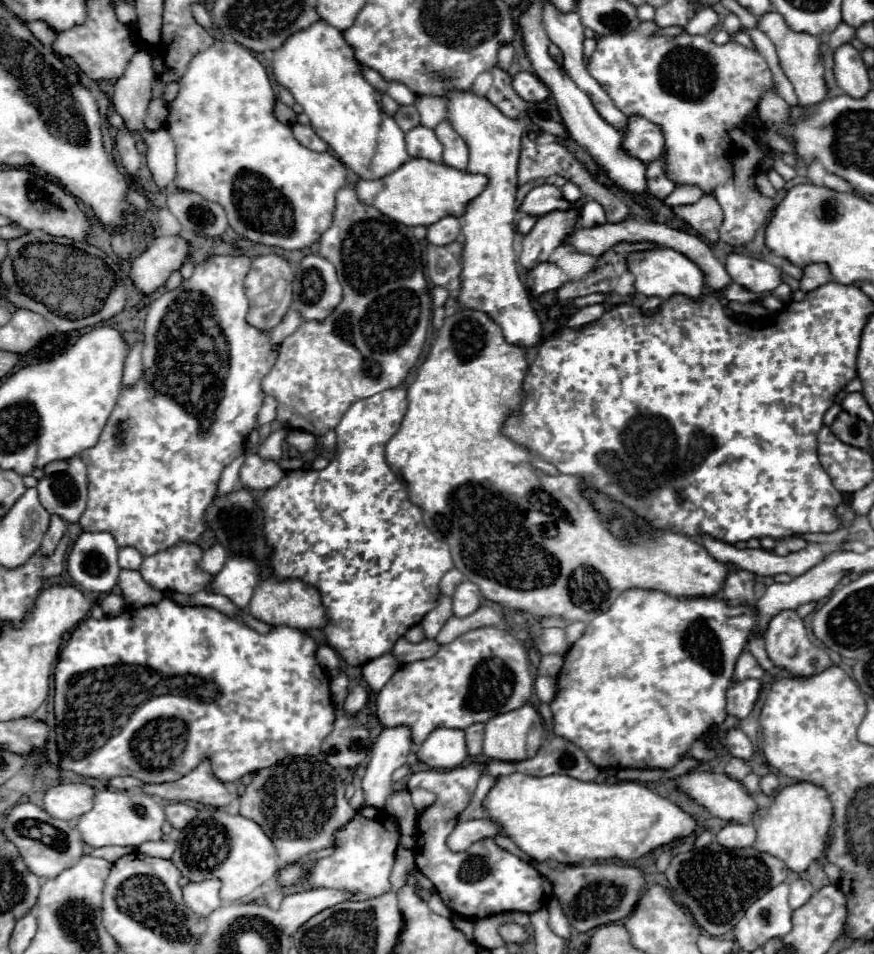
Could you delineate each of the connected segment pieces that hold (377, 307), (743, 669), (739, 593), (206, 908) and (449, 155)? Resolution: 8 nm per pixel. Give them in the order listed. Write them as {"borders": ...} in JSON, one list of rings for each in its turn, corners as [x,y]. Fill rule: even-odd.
{"borders":[[[[344,187],[338,191],[334,223],[320,237],[318,253],[336,267],[344,289],[342,301],[324,323],[302,323],[294,335],[286,337],[274,367],[262,379],[262,391],[278,401],[278,421],[284,427],[302,429],[316,437],[334,429],[354,401],[398,387],[406,379],[408,369],[414,367],[424,347],[432,317],[432,299],[420,261],[422,249],[412,227],[384,219],[378,209],[360,203],[354,189]]],[[[744,649],[736,663],[736,669],[734,669],[734,681],[742,681],[742,679],[750,679],[750,677],[762,679],[762,675],[764,675],[764,671],[758,665],[758,661],[754,659],[754,655],[748,649]]],[[[742,569],[742,573],[732,571],[726,579],[726,585],[722,589],[720,599],[726,599],[726,603],[754,603],[756,577],[744,569]]],[[[206,879],[200,883],[186,885],[182,889],[182,899],[184,899],[186,907],[190,907],[190,911],[206,917],[222,905],[218,891],[220,891],[220,881],[218,879]]],[[[444,119],[442,123],[438,123],[434,133],[440,139],[440,143],[444,145],[444,163],[448,167],[454,167],[454,169],[466,169],[466,165],[468,165],[468,147],[462,141],[462,137],[454,131],[450,121]]]]}

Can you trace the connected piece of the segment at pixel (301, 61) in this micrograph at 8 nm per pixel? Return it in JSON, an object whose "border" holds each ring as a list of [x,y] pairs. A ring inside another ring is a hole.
{"border":[[[320,19],[306,27],[306,31],[290,35],[290,39],[274,51],[272,73],[276,81],[292,93],[296,103],[302,105],[316,135],[326,141],[332,153],[358,177],[380,179],[410,159],[404,131],[394,117],[382,111],[382,95],[364,79],[352,47],[336,27]]]}

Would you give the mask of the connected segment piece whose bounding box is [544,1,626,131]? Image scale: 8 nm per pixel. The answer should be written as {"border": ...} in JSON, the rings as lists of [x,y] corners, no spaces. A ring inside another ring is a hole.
{"border":[[[546,1],[546,3],[544,3],[544,29],[546,29],[548,37],[550,37],[550,41],[552,41],[554,45],[558,45],[560,51],[562,51],[562,55],[564,55],[562,67],[564,67],[564,71],[568,73],[568,77],[590,97],[590,101],[594,103],[594,107],[596,107],[596,111],[602,115],[602,119],[606,119],[612,127],[616,127],[618,131],[622,131],[624,125],[626,125],[626,115],[624,115],[620,109],[616,109],[616,105],[614,105],[612,99],[606,95],[606,91],[604,91],[604,89],[598,85],[598,81],[592,79],[592,77],[588,75],[588,71],[586,71],[586,63],[584,63],[584,55],[582,55],[584,27],[582,27],[582,23],[580,23],[580,19],[578,19],[578,13],[576,13],[576,11],[562,13],[562,11],[558,11],[550,1]]]}

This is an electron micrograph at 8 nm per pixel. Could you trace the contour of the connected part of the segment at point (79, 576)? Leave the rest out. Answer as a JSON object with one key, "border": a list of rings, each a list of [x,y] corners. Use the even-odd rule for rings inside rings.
{"border":[[[82,533],[68,555],[68,573],[84,593],[110,593],[118,581],[118,545],[110,533]]]}

